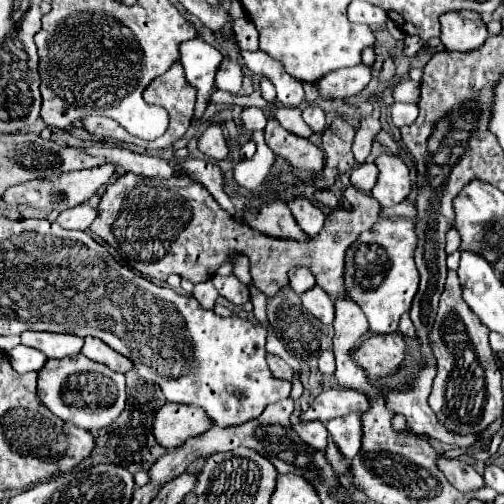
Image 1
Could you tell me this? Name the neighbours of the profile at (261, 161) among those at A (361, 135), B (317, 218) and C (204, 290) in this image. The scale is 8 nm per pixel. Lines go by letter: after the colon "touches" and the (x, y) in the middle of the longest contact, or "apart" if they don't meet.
A: apart
B: apart
C: apart

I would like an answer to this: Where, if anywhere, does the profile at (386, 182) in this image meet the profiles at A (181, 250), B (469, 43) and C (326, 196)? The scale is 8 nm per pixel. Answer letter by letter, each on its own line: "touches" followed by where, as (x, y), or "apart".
A: touches (376, 200)
B: apart
C: apart

